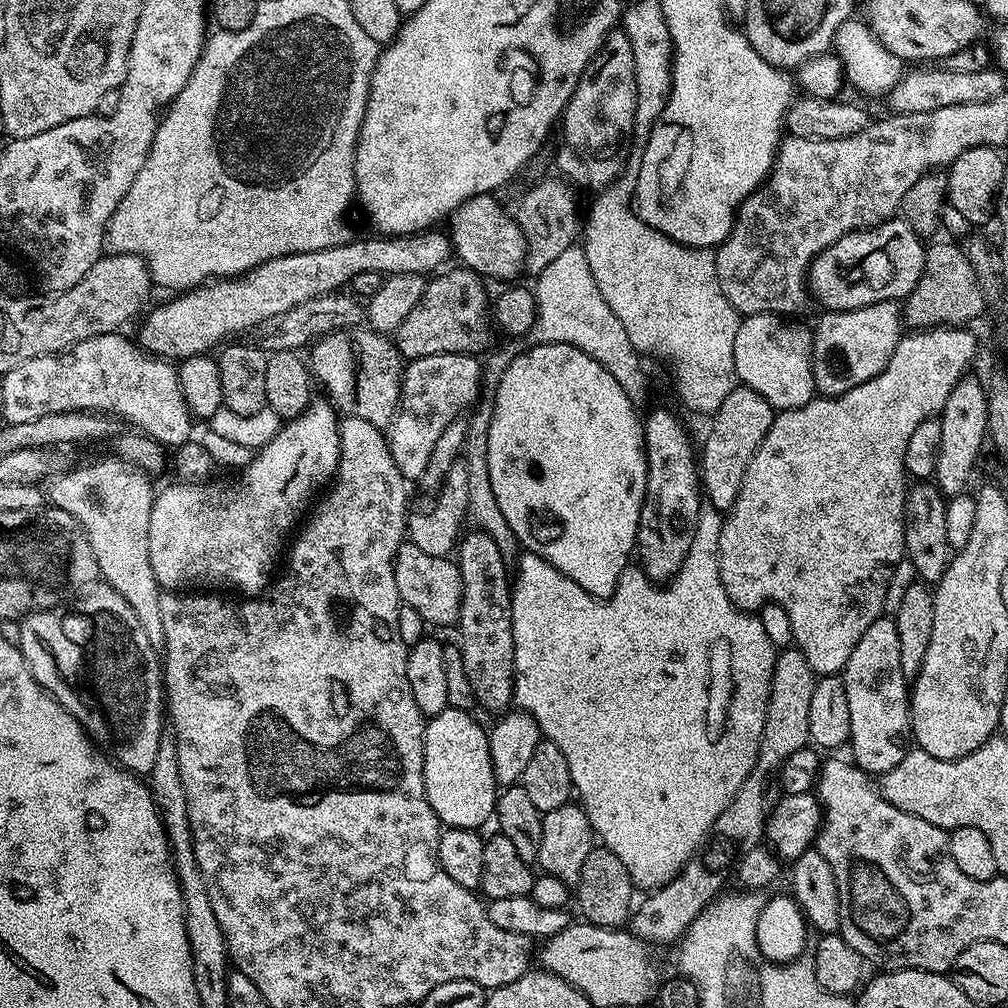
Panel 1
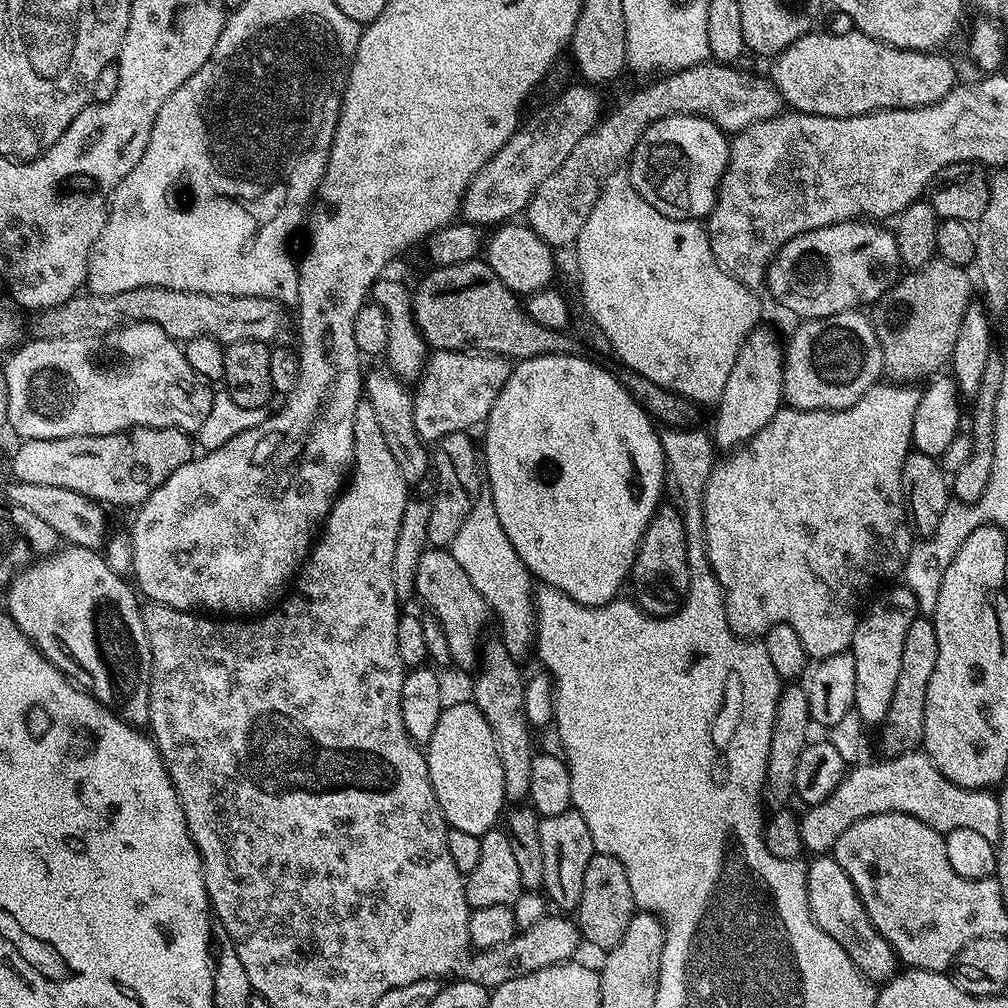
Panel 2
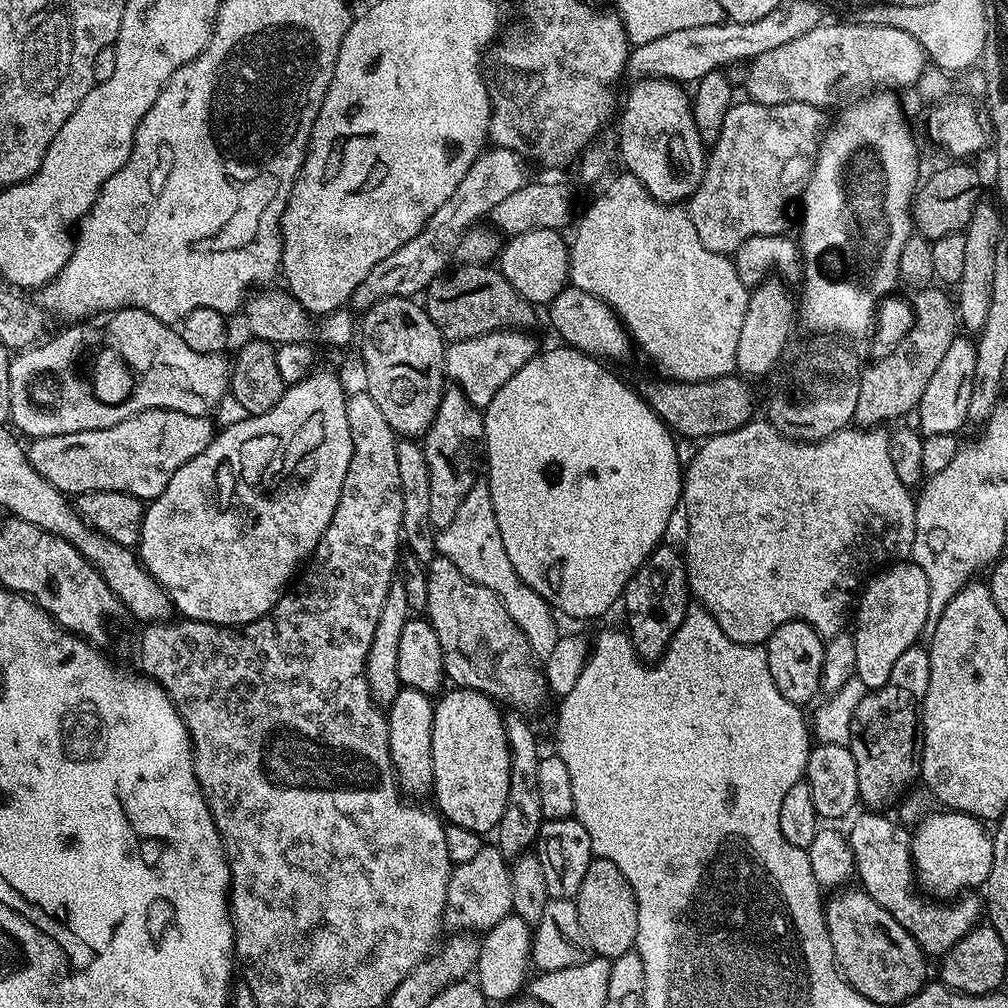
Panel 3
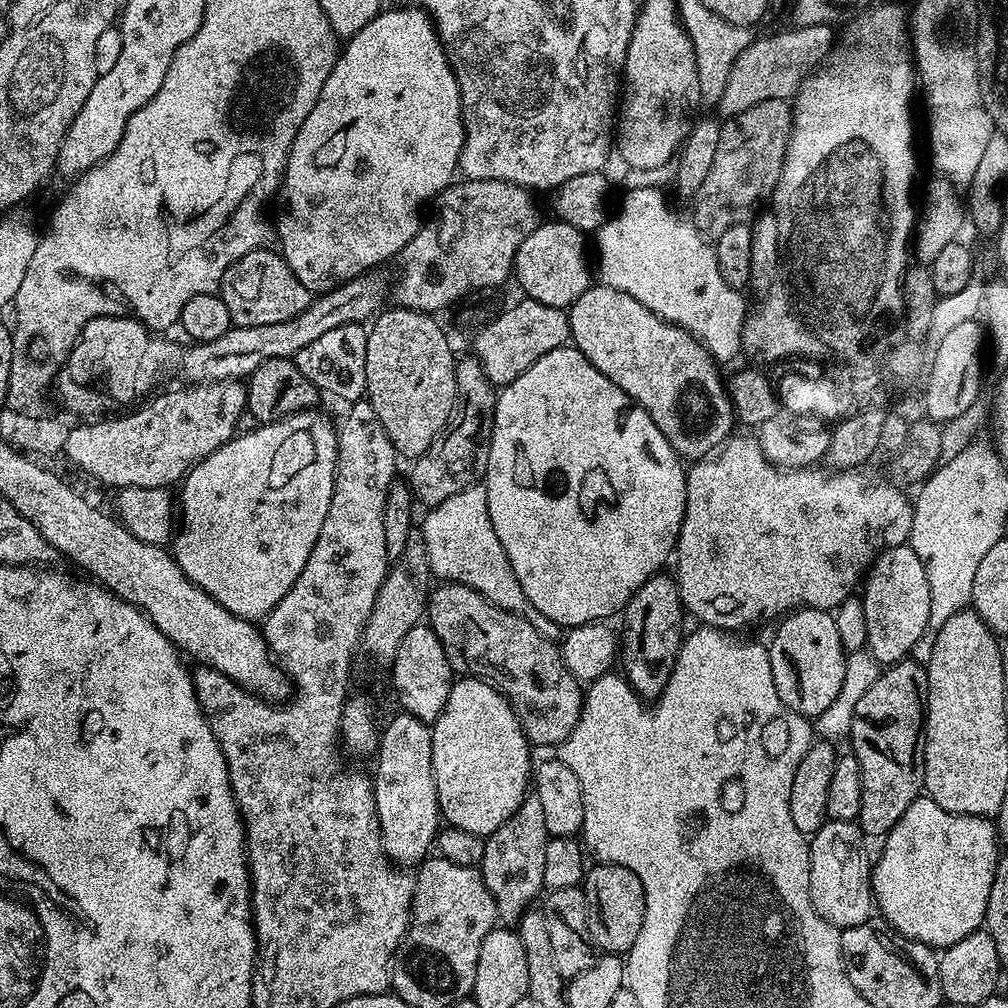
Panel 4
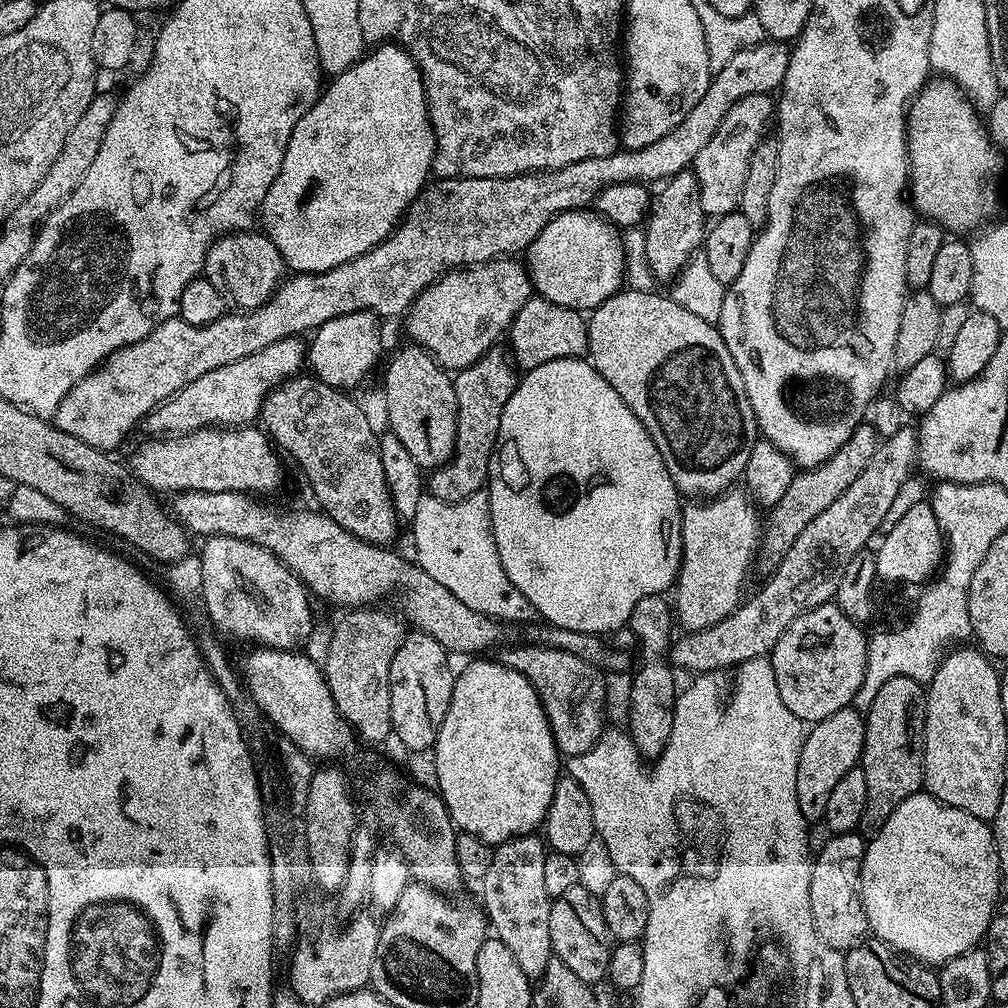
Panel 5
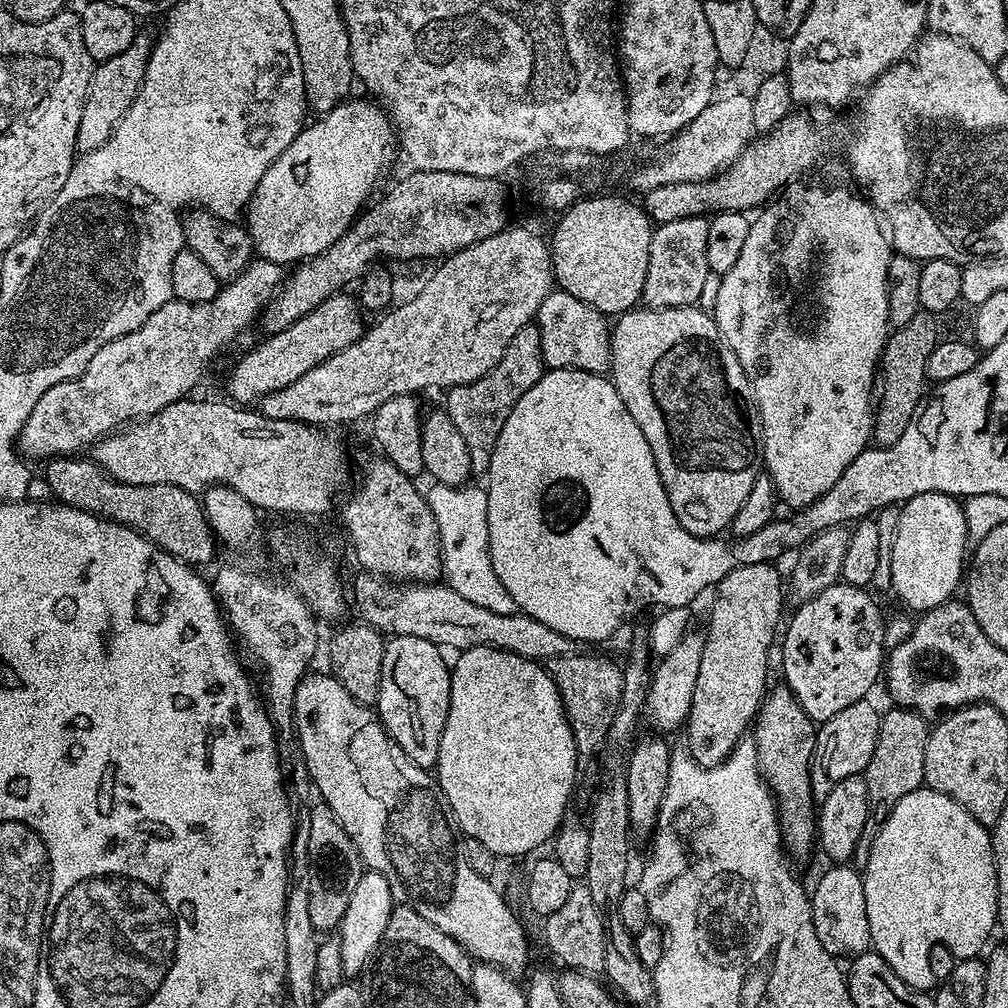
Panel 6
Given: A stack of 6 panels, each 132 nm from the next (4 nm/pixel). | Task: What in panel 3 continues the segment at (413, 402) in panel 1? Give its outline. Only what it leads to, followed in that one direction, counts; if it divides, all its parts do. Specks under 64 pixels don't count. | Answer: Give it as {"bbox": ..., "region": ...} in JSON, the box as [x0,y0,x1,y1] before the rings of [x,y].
{"bbox":[444,328,538,410],"region":[[[507,328],[490,334],[482,334],[478,338],[453,340],[444,349],[444,371],[447,379],[463,392],[464,397],[481,410],[494,402],[494,394],[538,355],[536,340],[524,330]]]}

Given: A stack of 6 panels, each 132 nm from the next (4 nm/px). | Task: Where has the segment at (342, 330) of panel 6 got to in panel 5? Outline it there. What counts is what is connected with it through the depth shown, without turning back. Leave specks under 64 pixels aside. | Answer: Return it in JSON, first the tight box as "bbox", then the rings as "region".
{"bbox":[142,336,306,438],"region":[[[287,336],[270,346],[266,350],[258,350],[258,354],[250,354],[246,358],[238,358],[238,362],[230,362],[226,366],[218,366],[218,370],[210,370],[210,374],[202,374],[202,378],[194,378],[190,386],[182,386],[164,401],[142,421],[142,428],[148,434],[155,434],[164,438],[170,436],[184,436],[188,432],[197,432],[199,428],[215,428],[217,426],[248,426],[260,415],[260,408],[268,396],[271,388],[277,388],[283,380],[289,380],[297,375],[306,364],[306,344],[300,336]]]}

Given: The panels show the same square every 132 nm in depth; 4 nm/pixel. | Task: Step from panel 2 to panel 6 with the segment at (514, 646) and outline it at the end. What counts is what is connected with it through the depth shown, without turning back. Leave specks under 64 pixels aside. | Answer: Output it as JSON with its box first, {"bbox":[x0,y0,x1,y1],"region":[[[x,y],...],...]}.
{"bbox":[427,484,518,614],"region":[[[448,484],[431,485],[432,489],[427,489],[428,505],[430,510],[434,510],[434,522],[438,522],[438,534],[440,535],[440,557],[442,558],[442,576],[449,588],[453,588],[458,594],[462,594],[462,598],[467,598],[470,602],[474,602],[474,606],[482,606],[485,610],[492,610],[494,614],[514,614],[518,611],[514,598],[510,598],[510,594],[506,594],[506,586],[502,586],[502,582],[498,582],[498,574],[494,574],[494,566],[490,562],[490,542],[488,541],[488,493],[483,487],[472,488],[473,486],[461,486],[452,488]]]}

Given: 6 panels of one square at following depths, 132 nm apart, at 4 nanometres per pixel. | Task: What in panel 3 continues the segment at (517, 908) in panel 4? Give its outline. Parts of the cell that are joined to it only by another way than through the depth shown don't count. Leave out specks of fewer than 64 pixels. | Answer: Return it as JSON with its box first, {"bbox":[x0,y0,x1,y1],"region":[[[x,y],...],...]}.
{"bbox":[494,710,544,858],"region":[[[515,710],[503,713],[504,729],[510,750],[510,790],[506,794],[506,810],[502,810],[500,823],[494,829],[495,843],[500,853],[509,858],[521,856],[535,845],[536,835],[544,823],[542,801],[538,795],[538,766],[542,759],[536,732],[527,724],[525,717]]]}

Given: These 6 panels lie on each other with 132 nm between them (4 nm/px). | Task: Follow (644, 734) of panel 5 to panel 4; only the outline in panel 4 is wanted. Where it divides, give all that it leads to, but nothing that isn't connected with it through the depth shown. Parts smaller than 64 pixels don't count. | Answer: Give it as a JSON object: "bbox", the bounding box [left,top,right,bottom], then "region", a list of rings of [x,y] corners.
{"bbox":[622,574,686,702],"region":[[[657,574],[642,582],[642,586],[630,598],[622,613],[622,675],[637,696],[645,702],[655,701],[662,694],[674,670],[676,653],[680,650],[682,633],[685,631],[686,613],[684,603],[680,601],[680,591],[675,579],[671,575],[664,575]]]}

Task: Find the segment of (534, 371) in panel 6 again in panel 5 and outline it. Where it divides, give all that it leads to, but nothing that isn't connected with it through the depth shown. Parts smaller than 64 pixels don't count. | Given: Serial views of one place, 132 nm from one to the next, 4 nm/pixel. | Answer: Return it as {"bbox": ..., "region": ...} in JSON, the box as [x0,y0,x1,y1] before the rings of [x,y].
{"bbox":[426,346,518,502],"region":[[[500,346],[492,347],[482,358],[478,358],[478,362],[459,369],[455,373],[452,385],[458,402],[458,410],[456,411],[456,441],[452,459],[435,469],[426,480],[427,495],[438,498],[442,502],[462,502],[462,498],[470,498],[470,494],[481,491],[488,483],[488,464],[492,461],[492,451],[496,449],[502,410],[506,410],[506,402],[510,402],[510,394],[514,394],[518,383],[517,369],[506,355],[505,349],[501,348]]]}

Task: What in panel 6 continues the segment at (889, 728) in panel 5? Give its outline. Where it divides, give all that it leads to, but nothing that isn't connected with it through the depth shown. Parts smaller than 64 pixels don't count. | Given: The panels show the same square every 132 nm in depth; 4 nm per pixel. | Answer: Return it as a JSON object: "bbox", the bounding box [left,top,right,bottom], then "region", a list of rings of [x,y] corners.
{"bbox":[850,706,930,870],"region":[[[892,706],[889,709],[889,712],[885,711],[881,715],[878,742],[874,746],[874,754],[870,754],[870,762],[862,774],[866,782],[868,817],[866,818],[866,826],[862,826],[862,838],[858,838],[858,846],[854,846],[854,854],[850,861],[851,867],[857,870],[862,870],[866,866],[866,862],[870,858],[870,850],[872,849],[874,838],[884,824],[884,819],[890,814],[890,810],[894,810],[894,806],[898,806],[898,802],[902,802],[902,798],[906,798],[906,794],[918,790],[924,784],[926,742],[930,731],[929,721],[921,716],[919,712],[912,712],[908,708]]]}

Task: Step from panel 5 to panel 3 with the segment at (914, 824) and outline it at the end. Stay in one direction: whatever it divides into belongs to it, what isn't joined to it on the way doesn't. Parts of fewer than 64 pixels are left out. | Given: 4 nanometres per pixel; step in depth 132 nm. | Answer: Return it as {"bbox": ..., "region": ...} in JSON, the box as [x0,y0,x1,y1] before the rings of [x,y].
{"bbox":[912,810,992,898],"region":[[[939,810],[931,816],[925,815],[915,825],[912,832],[912,867],[916,870],[916,879],[919,887],[925,893],[936,898],[955,898],[976,887],[987,885],[988,875],[992,869],[992,838],[987,828],[974,816],[965,812]]]}

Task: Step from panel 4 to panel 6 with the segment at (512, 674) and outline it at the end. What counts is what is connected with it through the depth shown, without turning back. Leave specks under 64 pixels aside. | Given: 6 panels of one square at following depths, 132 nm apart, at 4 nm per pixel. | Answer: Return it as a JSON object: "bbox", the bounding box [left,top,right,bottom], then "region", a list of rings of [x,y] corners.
{"bbox":[547,656,623,757],"region":[[[555,656],[547,661],[548,673],[552,676],[564,703],[564,713],[574,734],[574,746],[581,757],[595,753],[606,738],[610,722],[619,708],[623,674],[621,665],[604,656]]]}

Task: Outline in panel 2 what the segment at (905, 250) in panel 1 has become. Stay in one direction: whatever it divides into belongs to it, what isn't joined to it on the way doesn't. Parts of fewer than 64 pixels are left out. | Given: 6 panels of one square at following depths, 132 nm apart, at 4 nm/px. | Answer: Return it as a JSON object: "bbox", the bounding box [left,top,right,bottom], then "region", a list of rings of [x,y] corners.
{"bbox":[766,218,902,321],"region":[[[853,218],[790,238],[790,242],[786,242],[776,251],[771,264],[768,265],[766,289],[768,288],[769,294],[786,311],[800,316],[796,318],[801,321],[837,316],[839,312],[856,310],[864,306],[860,304],[875,305],[876,301],[881,300],[896,285],[902,275],[895,231],[891,227],[879,228],[876,224],[879,223]]]}

